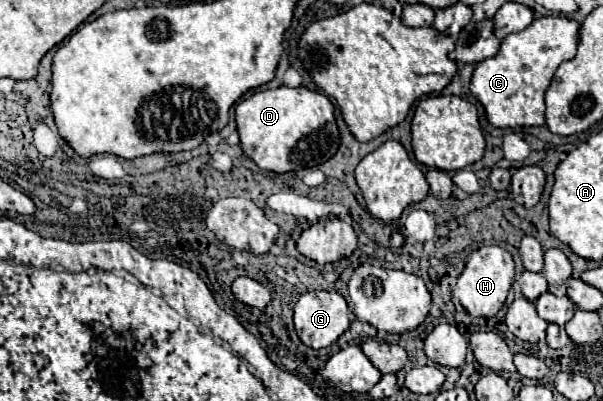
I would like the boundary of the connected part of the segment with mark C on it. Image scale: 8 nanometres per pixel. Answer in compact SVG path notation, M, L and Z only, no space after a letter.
M537 17L523 31L511 33L501 41L499 53L475 65L471 77L471 93L485 107L489 125L493 127L529 127L545 123L543 95L557 67L575 57L581 23L567 17Z

